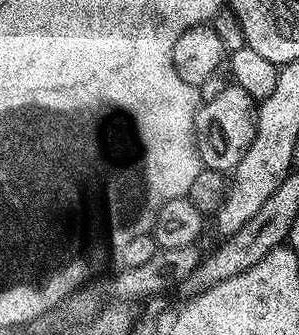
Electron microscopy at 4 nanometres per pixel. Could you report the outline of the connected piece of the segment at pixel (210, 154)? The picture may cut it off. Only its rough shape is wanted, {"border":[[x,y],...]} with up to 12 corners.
{"border":[[234,82],[200,103],[202,167],[234,173],[255,137],[256,100]]}

